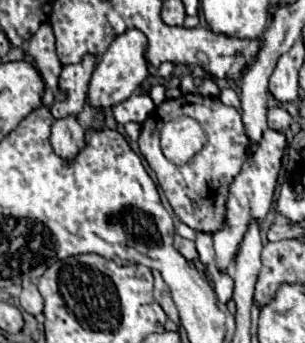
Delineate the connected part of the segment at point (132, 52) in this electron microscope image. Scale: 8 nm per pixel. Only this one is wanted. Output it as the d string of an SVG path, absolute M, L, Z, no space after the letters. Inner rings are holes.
M128 29L120 37L116 37L106 53L98 59L98 65L94 69L94 75L90 79L90 89L88 89L88 99L94 109L104 109L110 105L116 105L124 99L128 99L140 83L148 75L148 61L146 61L146 49L148 49L148 39L140 29Z

